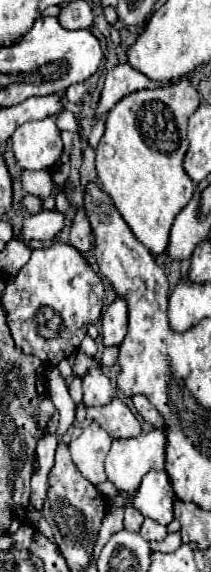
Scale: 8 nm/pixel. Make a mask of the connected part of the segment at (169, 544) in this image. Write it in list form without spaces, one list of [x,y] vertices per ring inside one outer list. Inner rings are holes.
[[[179,532],[167,534],[167,538],[161,540],[161,542],[151,542],[151,550],[153,550],[153,552],[175,552],[179,546],[181,546],[181,536],[179,536]]]

